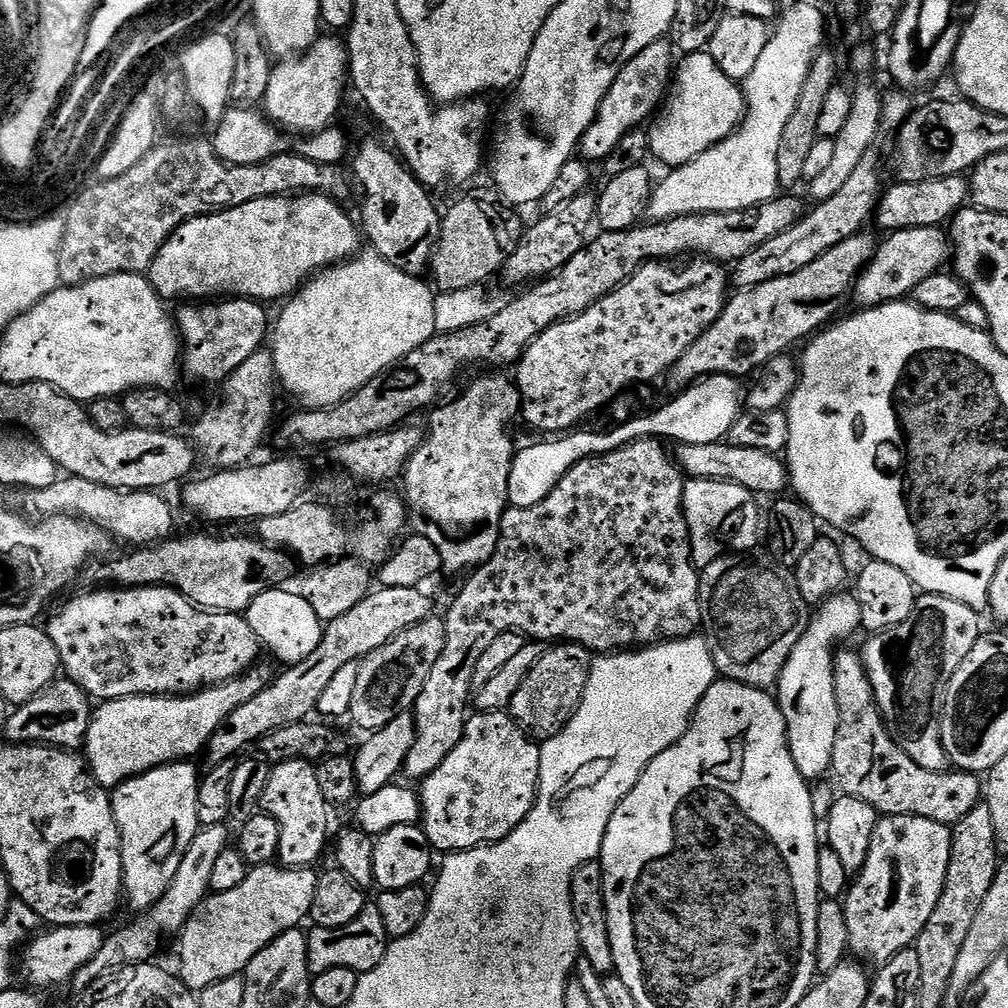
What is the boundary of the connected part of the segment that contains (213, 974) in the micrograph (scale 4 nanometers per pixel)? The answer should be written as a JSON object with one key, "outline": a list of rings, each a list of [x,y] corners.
{"outline":[[[275,863],[253,867],[239,886],[234,890],[226,890],[205,896],[203,904],[199,904],[184,923],[178,933],[180,940],[180,972],[178,978],[191,992],[199,994],[206,986],[218,982],[222,978],[230,978],[243,973],[244,967],[274,938],[278,938],[291,928],[300,928],[303,920],[309,919],[314,902],[314,890],[318,890],[320,877],[315,867],[286,868]]]}

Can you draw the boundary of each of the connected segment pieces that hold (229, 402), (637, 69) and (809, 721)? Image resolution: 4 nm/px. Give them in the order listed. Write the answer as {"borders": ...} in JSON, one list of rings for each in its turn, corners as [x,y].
{"borders":[[[[260,347],[256,353],[251,354],[246,362],[242,362],[228,379],[223,381],[224,397],[220,404],[213,408],[208,408],[200,416],[200,421],[196,424],[196,429],[190,433],[194,441],[194,447],[198,453],[199,459],[209,464],[212,470],[227,470],[230,468],[239,468],[247,465],[253,459],[252,456],[260,448],[260,443],[264,440],[264,435],[268,432],[268,427],[272,424],[272,415],[276,412],[276,388],[278,392],[278,377],[274,358],[267,347]]],[[[667,39],[655,40],[625,66],[618,78],[614,78],[614,86],[610,86],[606,98],[602,98],[594,122],[580,140],[578,152],[583,159],[603,162],[612,153],[614,146],[622,142],[627,132],[639,129],[643,120],[648,122],[653,119],[654,113],[665,103],[674,79],[672,52],[674,53],[673,45]]],[[[851,591],[837,592],[825,600],[809,619],[806,634],[802,634],[798,646],[790,650],[790,658],[786,658],[786,666],[782,666],[782,674],[774,685],[774,695],[786,722],[794,766],[798,766],[809,782],[819,781],[824,775],[827,777],[832,767],[834,738],[838,738],[840,725],[834,690],[834,662],[838,649],[843,645],[840,643],[861,631],[861,618],[862,610]]]]}

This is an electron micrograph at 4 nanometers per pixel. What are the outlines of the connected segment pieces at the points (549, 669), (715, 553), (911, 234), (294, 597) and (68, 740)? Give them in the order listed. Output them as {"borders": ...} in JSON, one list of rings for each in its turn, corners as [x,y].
{"borders":[[[[560,642],[545,651],[538,662],[526,674],[518,694],[514,694],[510,715],[529,736],[547,738],[558,735],[571,722],[573,714],[582,702],[593,657],[583,644]]],[[[689,479],[684,485],[684,517],[688,523],[688,533],[692,539],[692,558],[697,569],[702,570],[710,562],[720,556],[733,552],[747,552],[757,547],[756,539],[762,536],[762,520],[760,524],[760,508],[757,497],[750,490],[725,480],[694,480]]],[[[943,227],[903,228],[889,232],[876,245],[876,254],[865,266],[850,293],[855,307],[863,310],[880,304],[894,304],[911,297],[918,282],[941,271],[950,260],[950,240]]],[[[287,587],[268,588],[254,602],[250,602],[246,619],[250,630],[260,640],[265,649],[268,648],[284,663],[284,666],[291,666],[310,658],[314,650],[322,642],[325,621],[320,620],[318,614],[314,612],[313,606],[307,601],[299,591],[287,592]]],[[[57,678],[47,690],[13,711],[2,736],[8,744],[43,744],[50,748],[80,750],[84,747],[93,711],[93,701],[77,684],[67,678]]]]}

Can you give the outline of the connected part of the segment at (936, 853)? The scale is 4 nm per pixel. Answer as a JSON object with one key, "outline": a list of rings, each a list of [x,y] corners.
{"outline":[[[885,816],[877,819],[874,838],[870,842],[870,854],[854,879],[849,883],[842,903],[846,914],[849,949],[865,961],[873,960],[882,965],[904,948],[911,948],[922,934],[942,890],[946,886],[946,870],[950,870],[952,853],[952,828],[942,822],[917,816]]]}

